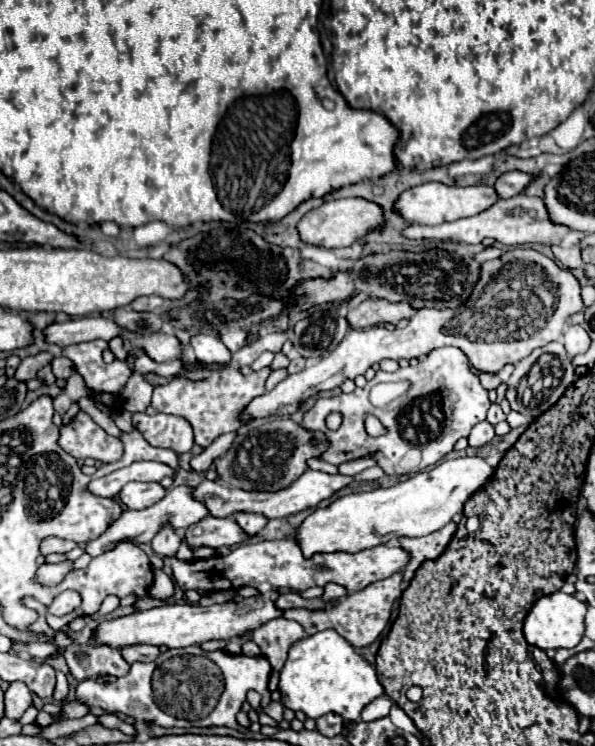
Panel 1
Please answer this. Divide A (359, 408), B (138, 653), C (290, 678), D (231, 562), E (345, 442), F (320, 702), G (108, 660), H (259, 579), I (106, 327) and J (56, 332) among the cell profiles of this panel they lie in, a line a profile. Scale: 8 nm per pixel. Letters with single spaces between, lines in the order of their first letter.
A E
B
C F
D H
G
I J

